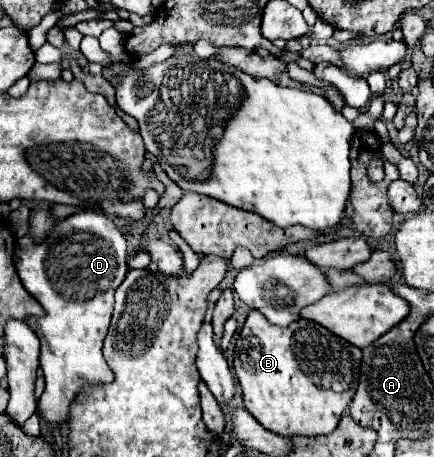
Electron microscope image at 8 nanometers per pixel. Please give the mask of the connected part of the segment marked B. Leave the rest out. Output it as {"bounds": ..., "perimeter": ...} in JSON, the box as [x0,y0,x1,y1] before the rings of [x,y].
{"bounds":[234,310,360,436],"perimeter":[[[250,310],[234,348],[234,372],[242,388],[244,408],[264,428],[282,436],[330,434],[338,426],[344,408],[352,402],[360,376],[360,360],[360,348],[348,344],[316,322],[296,320],[288,328],[278,328],[270,324],[258,310]]]}

